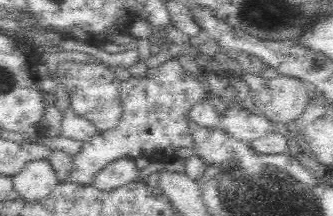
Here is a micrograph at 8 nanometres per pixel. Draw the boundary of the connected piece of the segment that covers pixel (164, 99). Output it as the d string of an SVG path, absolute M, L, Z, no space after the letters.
M169 59L156 68L148 70L146 78L131 77L119 85L121 118L111 130L98 131L74 155L73 167L65 181L77 185L91 185L97 173L111 162L129 158L136 160L161 152L167 148L190 148L191 133L187 118L197 100L206 98L209 85L201 77L191 77L185 73L177 59Z

